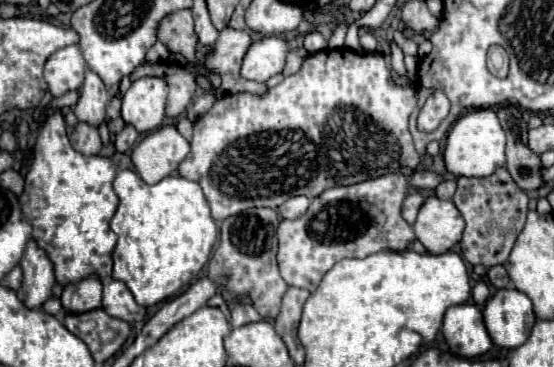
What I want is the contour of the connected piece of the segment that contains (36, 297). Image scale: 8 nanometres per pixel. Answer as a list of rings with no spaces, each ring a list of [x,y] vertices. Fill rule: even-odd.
[[[30,240],[20,266],[24,270],[24,282],[18,290],[18,298],[20,302],[24,302],[26,308],[38,310],[52,296],[52,286],[56,282],[52,262],[36,246],[36,242]]]

